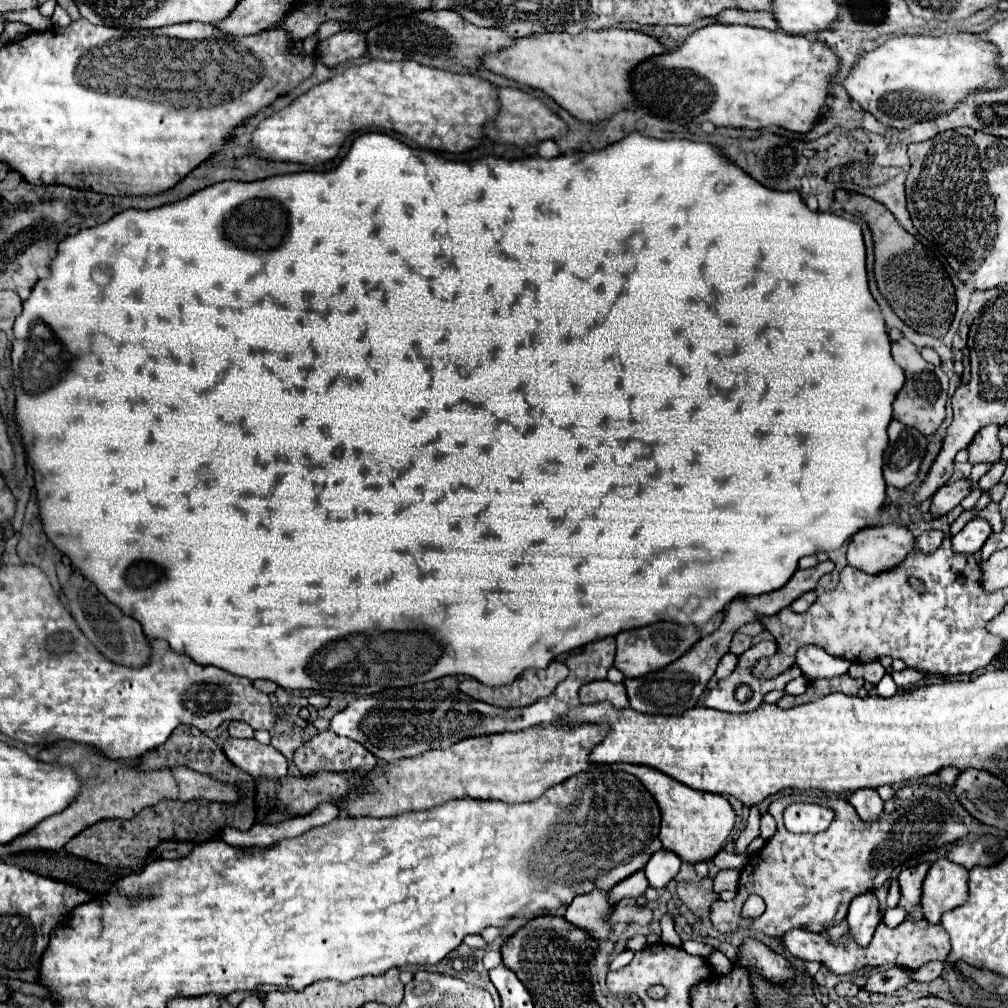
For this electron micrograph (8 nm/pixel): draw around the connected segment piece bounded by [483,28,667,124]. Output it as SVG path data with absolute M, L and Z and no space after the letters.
M587 30L579 36L553 32L517 38L511 48L485 56L483 66L529 88L543 90L577 120L595 124L635 104L631 88L631 72L635 70L635 64L665 52L667 48L657 38L635 30Z

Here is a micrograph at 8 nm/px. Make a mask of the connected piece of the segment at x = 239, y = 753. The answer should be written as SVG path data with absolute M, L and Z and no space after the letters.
M227 738L223 750L235 766L243 768L257 780L281 780L287 776L287 760L273 746L263 746L257 740Z

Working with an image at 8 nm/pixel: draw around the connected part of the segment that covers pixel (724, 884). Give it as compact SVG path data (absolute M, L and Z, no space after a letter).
M724 869L720 871L713 880L713 890L715 893L723 891L735 891L739 886L739 878L734 878L734 870Z

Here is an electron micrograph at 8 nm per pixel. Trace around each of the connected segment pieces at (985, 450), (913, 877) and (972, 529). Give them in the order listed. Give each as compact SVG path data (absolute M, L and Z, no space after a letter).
M991 424L981 428L973 442L967 446L967 454L969 454L969 464L981 464L981 462L989 462L995 464L1001 458L1001 444L997 440L997 432L999 426Z
M923 862L915 868L907 868L899 874L899 884L901 884L901 896L911 902L911 904L917 904L919 898L921 898L921 886L923 886L923 880L925 880L925 874L929 870L929 864Z
M973 518L967 522L967 526L959 534L951 538L953 550L959 554L977 556L977 552L983 548L989 534L991 534L991 526L983 518Z

